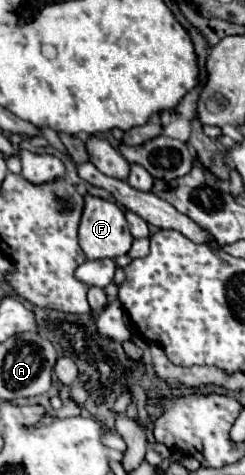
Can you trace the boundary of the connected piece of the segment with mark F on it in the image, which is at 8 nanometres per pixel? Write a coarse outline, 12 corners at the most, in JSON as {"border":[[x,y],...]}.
{"border":[[85,197],[79,245],[87,259],[115,259],[131,249],[123,209]]}

